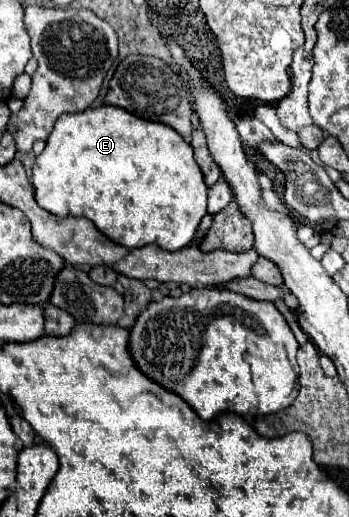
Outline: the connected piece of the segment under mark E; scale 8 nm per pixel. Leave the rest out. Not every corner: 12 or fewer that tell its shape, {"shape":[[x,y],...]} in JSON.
{"shape":[[117,106],[63,114],[35,200],[181,250],[207,214],[193,148]]}

